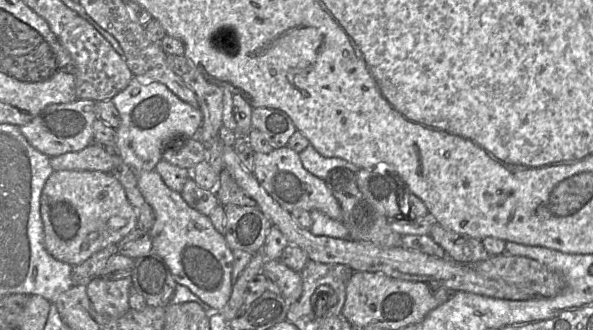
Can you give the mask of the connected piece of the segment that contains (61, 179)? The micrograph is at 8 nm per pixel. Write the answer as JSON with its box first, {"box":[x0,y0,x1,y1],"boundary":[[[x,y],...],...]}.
{"box":[40,171,138,266],"boundary":[[[53,171],[40,198],[44,243],[55,259],[76,266],[109,245],[117,245],[138,227],[137,216],[121,183],[101,171]]]}

